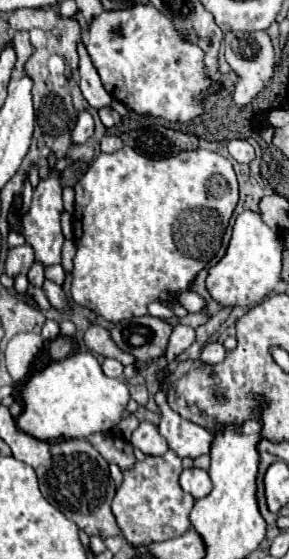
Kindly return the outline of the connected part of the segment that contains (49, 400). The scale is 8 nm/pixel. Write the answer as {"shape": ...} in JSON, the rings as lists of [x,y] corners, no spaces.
{"shape":[[[76,353],[62,361],[50,363],[44,371],[34,373],[22,387],[22,413],[18,427],[40,439],[52,441],[58,437],[86,439],[92,433],[110,431],[122,419],[130,401],[128,387],[120,379],[106,377],[92,353]]]}

